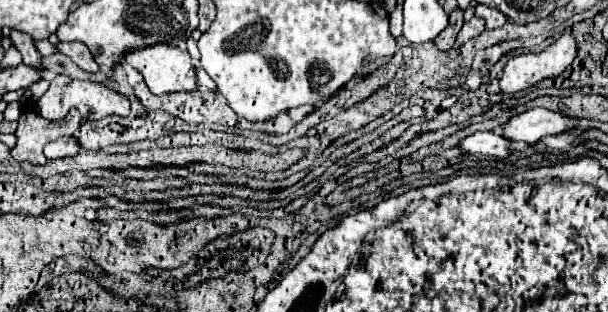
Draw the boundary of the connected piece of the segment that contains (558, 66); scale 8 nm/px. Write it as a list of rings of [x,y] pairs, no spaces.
[[[563,33],[555,43],[551,43],[541,53],[525,53],[511,57],[503,69],[499,81],[501,91],[517,93],[541,79],[561,75],[577,57],[577,43],[571,33]]]

